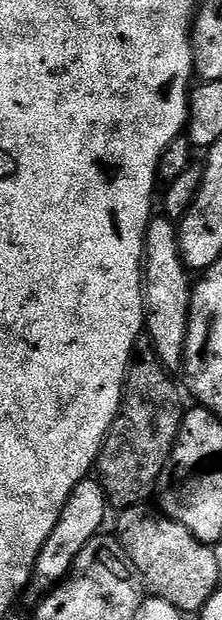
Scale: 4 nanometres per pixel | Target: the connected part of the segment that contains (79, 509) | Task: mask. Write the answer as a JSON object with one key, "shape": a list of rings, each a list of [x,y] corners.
{"shape":[[[87,478],[79,482],[76,490],[72,490],[64,510],[60,510],[56,530],[52,530],[52,534],[48,534],[48,542],[44,542],[44,546],[36,558],[34,573],[31,574],[28,585],[31,593],[33,591],[38,592],[37,594],[53,592],[63,580],[69,577],[76,558],[80,558],[84,546],[88,546],[88,542],[95,540],[105,529],[102,527],[106,524],[106,511],[111,511],[111,508],[112,505],[106,497],[101,480]]]}

